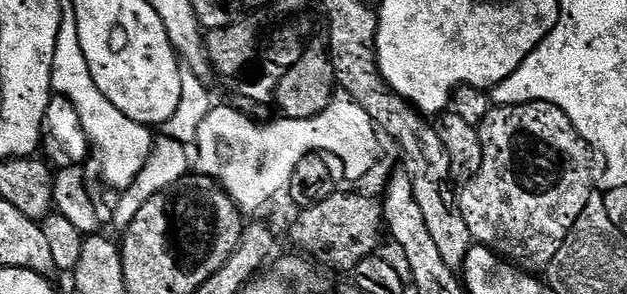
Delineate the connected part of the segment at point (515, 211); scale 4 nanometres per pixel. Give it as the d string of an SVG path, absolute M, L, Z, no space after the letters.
M508 104L491 107L482 124L477 126L482 143L480 170L465 181L466 188L457 193L458 205L468 222L471 241L491 249L503 260L523 269L546 269L556 258L556 250L568 238L576 218L584 214L588 198L596 188L596 172L590 161L592 149L572 126L568 114L551 104Z

